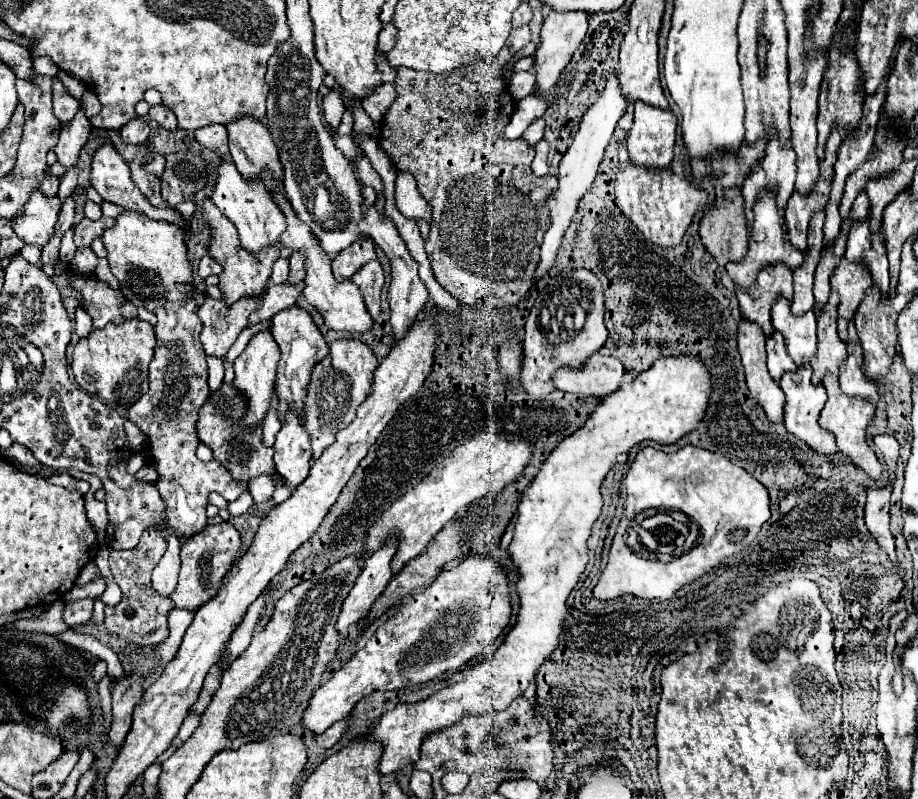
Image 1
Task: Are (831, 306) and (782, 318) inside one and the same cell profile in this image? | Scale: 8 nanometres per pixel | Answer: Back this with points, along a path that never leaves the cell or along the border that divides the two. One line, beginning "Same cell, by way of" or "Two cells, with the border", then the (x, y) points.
Two cells, with the border (809, 364), (813, 361), (813, 358), (815, 358), (815, 354), (817, 353), (818, 338), (816, 333), (816, 317)

